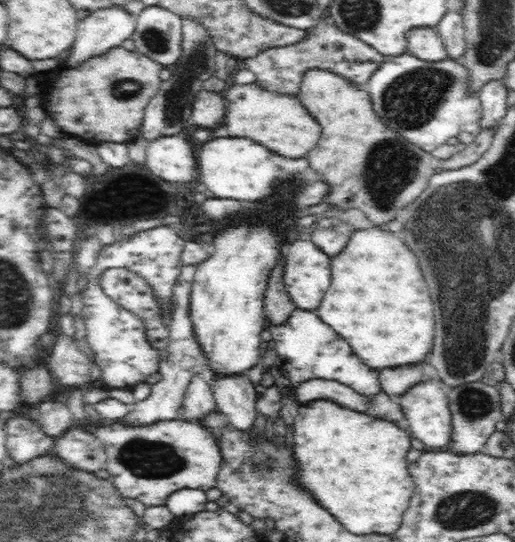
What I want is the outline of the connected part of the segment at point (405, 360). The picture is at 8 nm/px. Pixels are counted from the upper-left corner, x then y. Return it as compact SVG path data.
M374 225L372 228L356 231L348 241L348 244L344 246L344 250L331 257L331 284L323 296L320 306L314 311L322 321L329 324L341 338L344 338L345 342L348 342L349 347L353 349L354 355L358 356L358 354L360 354L360 356L364 358L364 360L361 361L366 362L366 366L370 366L373 370L380 371L384 370L384 368L392 368L394 366L412 366L412 364L424 363L427 360L427 356L431 354L435 339L434 305L431 293L428 292L426 288L428 288L428 286L424 274L422 274L422 270L420 270L420 263L417 257L409 250L409 247L405 244L400 233L382 230L380 226Z

